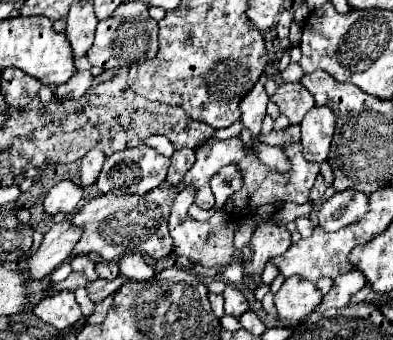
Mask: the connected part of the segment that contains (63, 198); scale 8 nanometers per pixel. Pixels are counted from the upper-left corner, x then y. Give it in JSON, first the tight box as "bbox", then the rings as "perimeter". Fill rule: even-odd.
{"bbox":[43,180,83,216],"perimeter":[[[61,180],[59,184],[55,184],[45,200],[43,200],[43,208],[47,214],[55,216],[55,214],[71,214],[71,212],[77,212],[79,206],[83,202],[83,190],[81,186],[77,186],[75,182],[71,180]]]}

